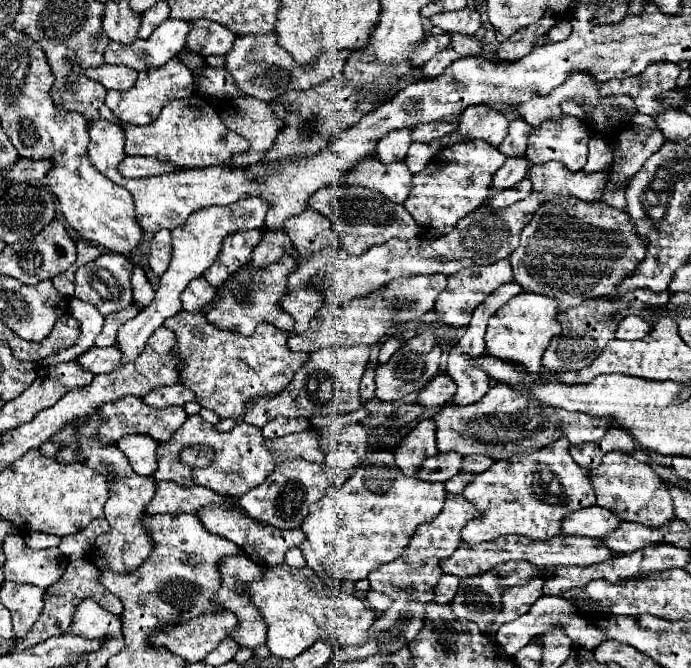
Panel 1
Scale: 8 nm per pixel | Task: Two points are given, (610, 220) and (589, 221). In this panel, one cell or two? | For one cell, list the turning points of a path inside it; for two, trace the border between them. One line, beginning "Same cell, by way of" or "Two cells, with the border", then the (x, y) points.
Same cell, by way of (599, 222)

